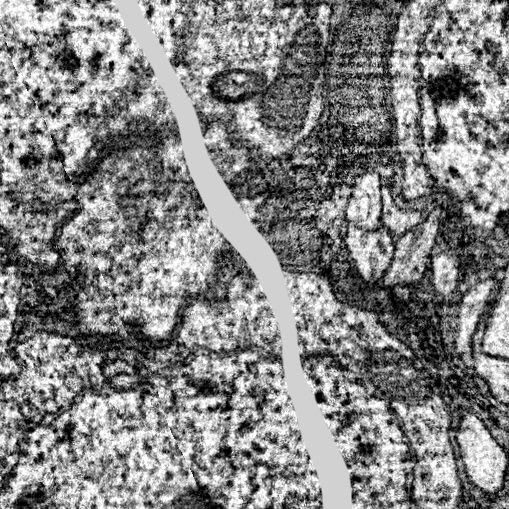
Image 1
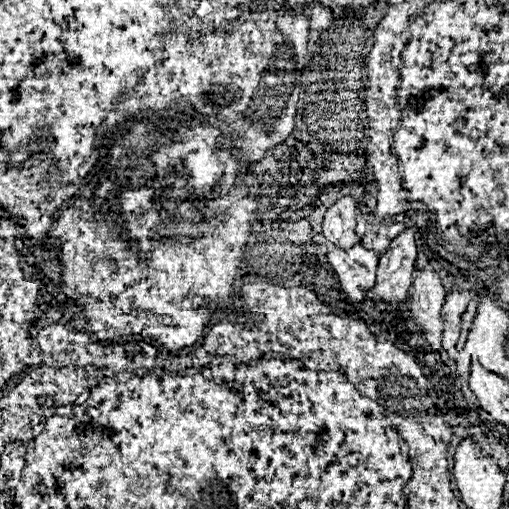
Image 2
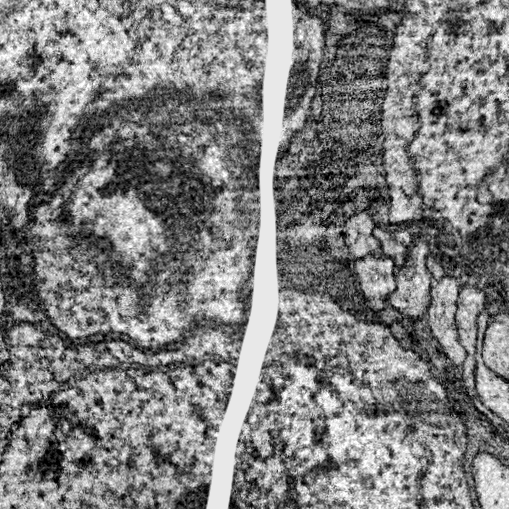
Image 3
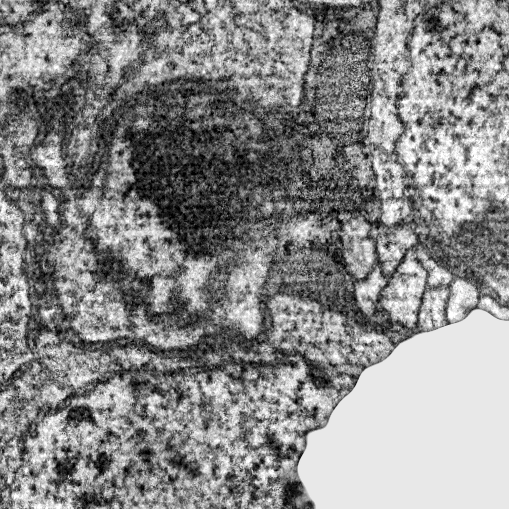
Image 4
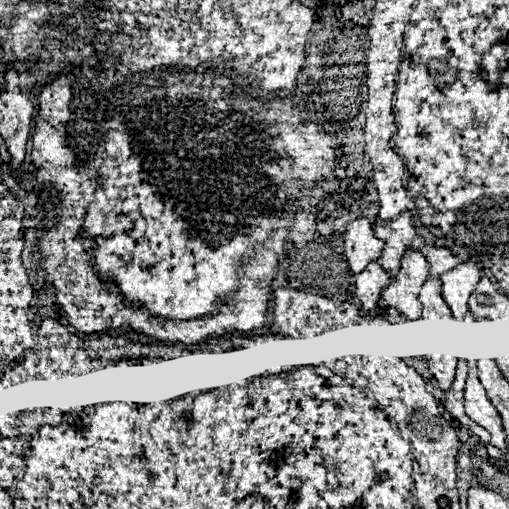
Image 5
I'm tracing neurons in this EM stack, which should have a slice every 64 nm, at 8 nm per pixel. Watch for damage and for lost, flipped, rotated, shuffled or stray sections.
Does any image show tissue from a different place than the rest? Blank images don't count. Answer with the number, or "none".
none

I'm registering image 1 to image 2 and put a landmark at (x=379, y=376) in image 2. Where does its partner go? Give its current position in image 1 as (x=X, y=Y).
(x=376, y=364)

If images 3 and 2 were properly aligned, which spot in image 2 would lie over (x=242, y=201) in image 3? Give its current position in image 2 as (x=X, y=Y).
(x=239, y=200)

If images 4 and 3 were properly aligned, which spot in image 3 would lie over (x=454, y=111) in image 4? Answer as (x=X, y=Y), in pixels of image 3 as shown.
(x=470, y=113)

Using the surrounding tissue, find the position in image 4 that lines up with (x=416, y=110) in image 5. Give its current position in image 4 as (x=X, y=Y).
(x=417, y=122)

